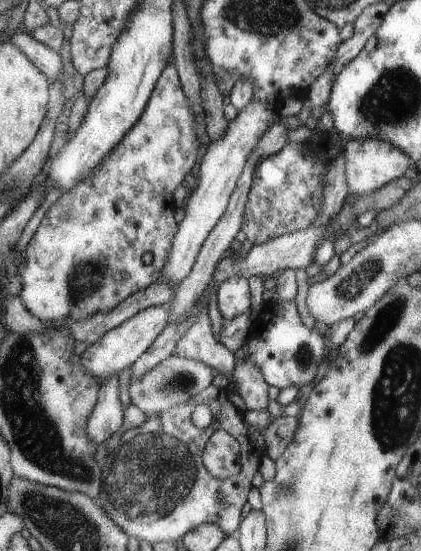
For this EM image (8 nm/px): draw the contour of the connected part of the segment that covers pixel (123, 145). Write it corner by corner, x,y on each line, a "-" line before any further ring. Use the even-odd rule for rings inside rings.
170,52
168,62
169,64
166,64
165,71
161,73
161,77
145,105
145,111
142,112
141,118
130,128
117,146
105,156
98,168
90,172
82,182
78,182
74,188
62,192
62,196
46,210
46,214
40,220
36,232
32,234
32,239
28,242
23,253
25,254
26,264
17,270
17,274
20,276
20,284
22,284
22,290
18,292
18,297
22,300
26,310
30,314
34,314
36,318
40,318
42,321
54,321
62,318
84,320
88,316
93,316
94,312
111,312
122,300
133,295
134,292
138,292
138,290
149,287
160,276
162,266
166,263
166,256
170,251
170,244
173,243
174,232
177,232
176,222
172,218
174,208
172,208
172,204
168,204
168,202
172,202
172,188
176,188
184,180
184,176
196,164
196,158
198,158
198,144
196,144
196,138
194,138
194,113
190,112
189,100
186,100
186,95
182,92
177,66
174,65
173,52
-
146,252
152,256
152,260
149,262
141,260
142,254
146,254

